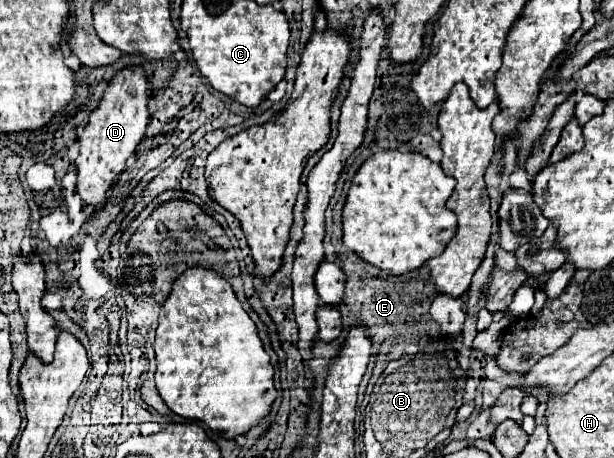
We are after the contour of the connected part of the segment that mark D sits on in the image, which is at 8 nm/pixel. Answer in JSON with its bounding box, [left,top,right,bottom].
[76,67,150,209]

